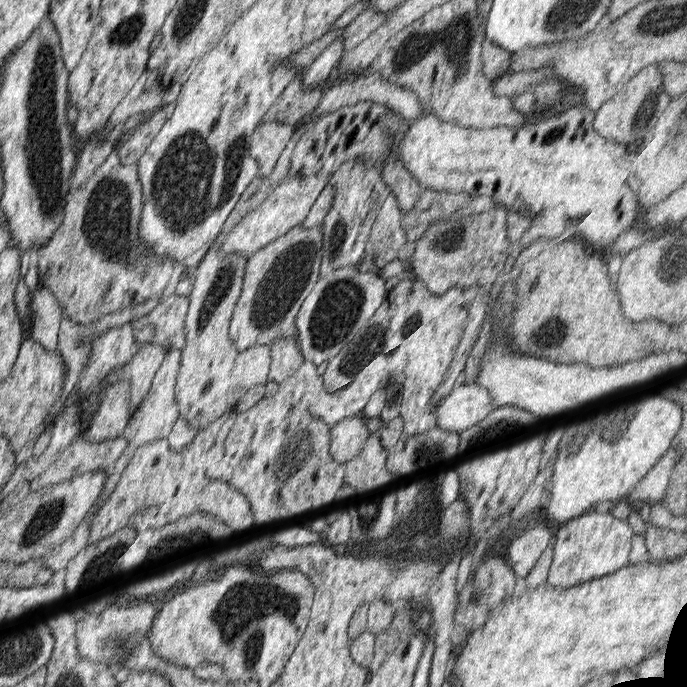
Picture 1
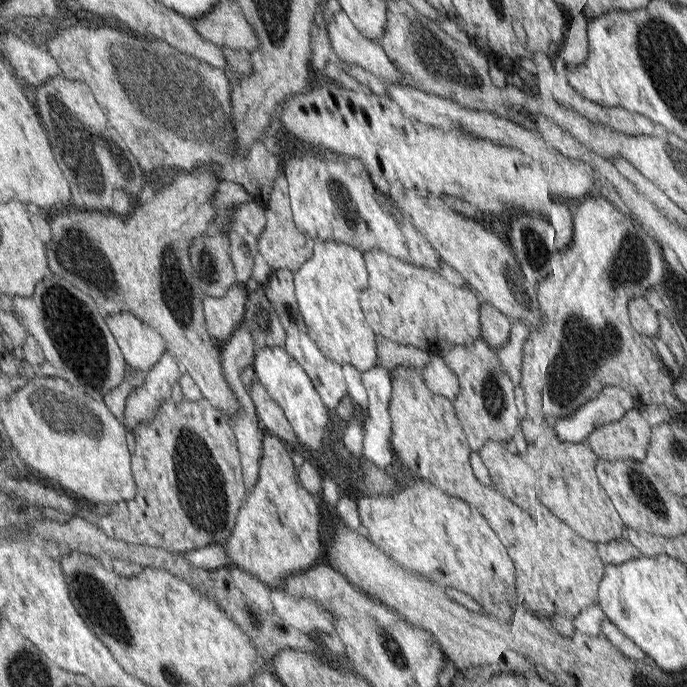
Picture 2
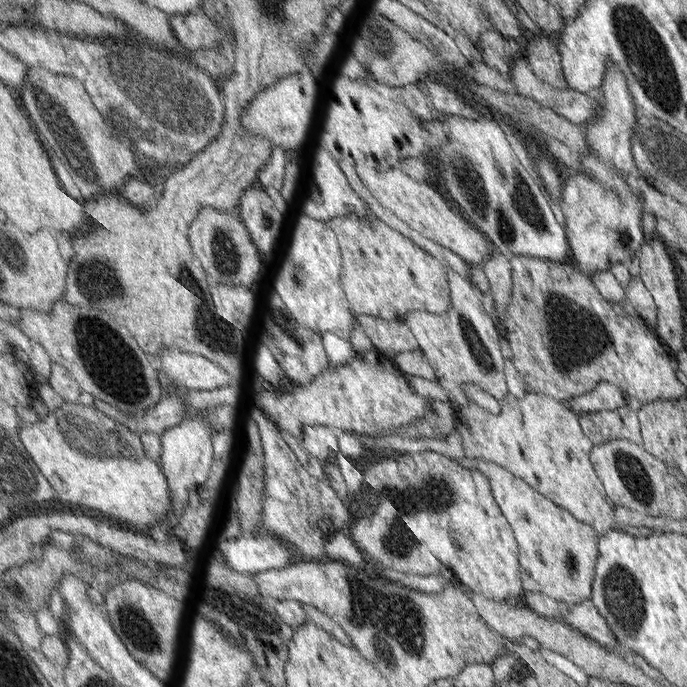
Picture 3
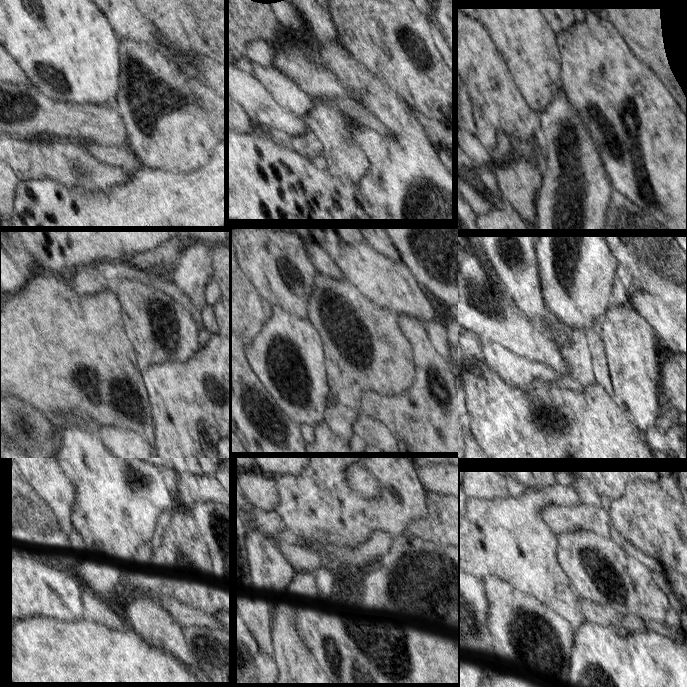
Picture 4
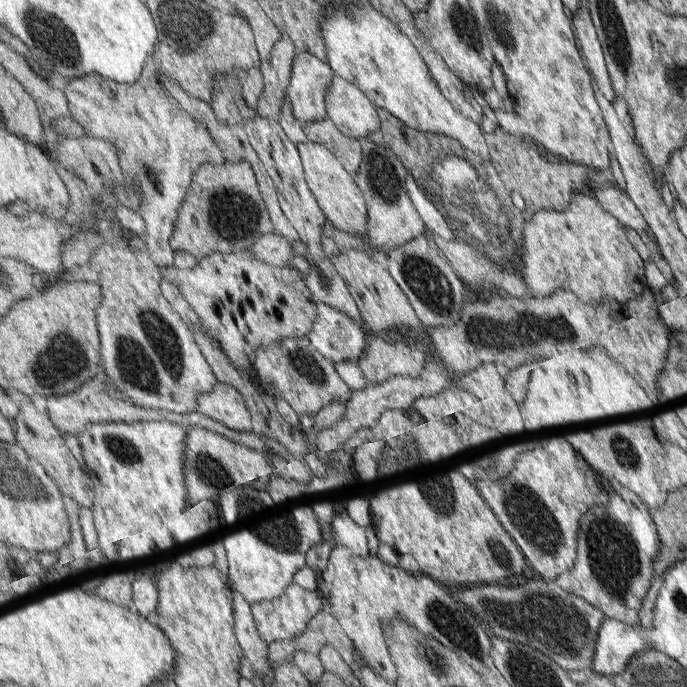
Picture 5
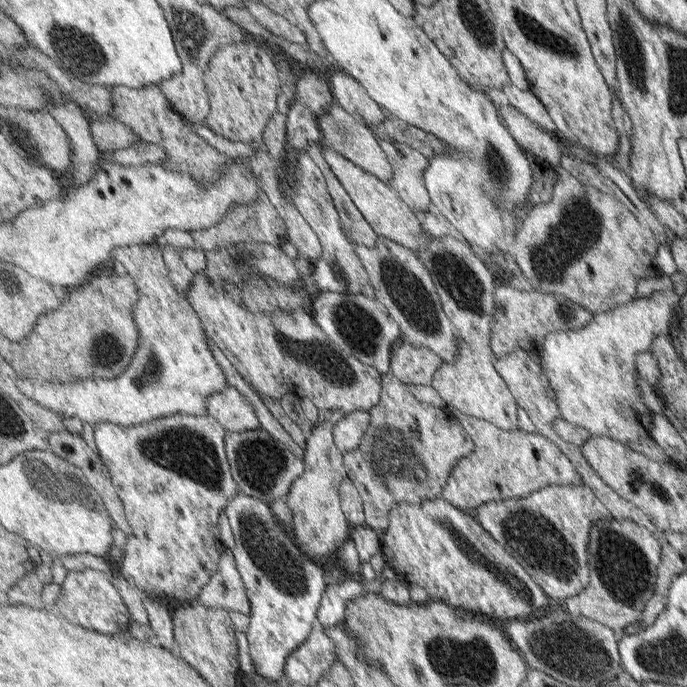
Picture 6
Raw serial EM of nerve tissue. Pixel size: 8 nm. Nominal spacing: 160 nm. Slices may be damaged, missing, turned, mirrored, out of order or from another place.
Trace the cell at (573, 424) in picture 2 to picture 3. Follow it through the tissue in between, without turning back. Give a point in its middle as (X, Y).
(604, 398)

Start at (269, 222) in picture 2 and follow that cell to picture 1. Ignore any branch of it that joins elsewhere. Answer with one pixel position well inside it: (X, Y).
(386, 237)

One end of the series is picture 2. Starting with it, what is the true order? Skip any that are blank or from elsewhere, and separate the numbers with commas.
2, 3, 4, 1, 6, 5

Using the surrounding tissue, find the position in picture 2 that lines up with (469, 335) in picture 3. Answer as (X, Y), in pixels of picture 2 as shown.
(494, 375)

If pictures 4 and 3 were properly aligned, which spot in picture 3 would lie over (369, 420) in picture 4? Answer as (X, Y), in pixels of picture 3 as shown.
(403, 343)

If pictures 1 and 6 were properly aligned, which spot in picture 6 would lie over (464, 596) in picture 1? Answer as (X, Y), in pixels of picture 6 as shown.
(213, 627)

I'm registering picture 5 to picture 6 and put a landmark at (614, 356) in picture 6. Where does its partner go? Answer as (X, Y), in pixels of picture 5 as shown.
(608, 351)

